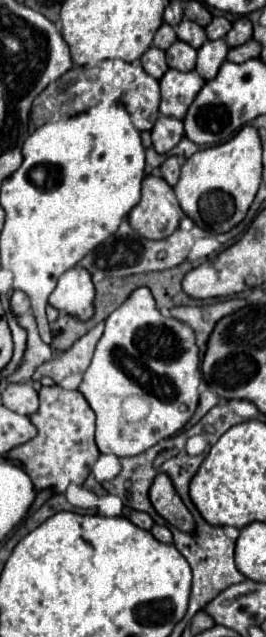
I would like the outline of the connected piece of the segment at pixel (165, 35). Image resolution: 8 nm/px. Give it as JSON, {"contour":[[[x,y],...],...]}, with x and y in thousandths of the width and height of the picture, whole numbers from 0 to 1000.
{"contour":[[[613,36],[605,42],[598,42],[598,49],[583,52],[583,61],[575,61],[575,71],[583,74],[598,74],[598,77],[635,77],[650,68],[665,64],[665,55],[658,55],[658,46],[650,42],[635,42],[628,36]]]}

